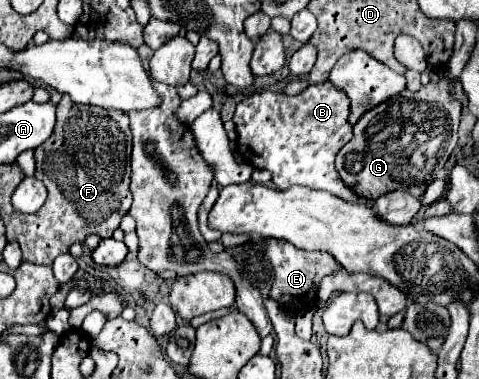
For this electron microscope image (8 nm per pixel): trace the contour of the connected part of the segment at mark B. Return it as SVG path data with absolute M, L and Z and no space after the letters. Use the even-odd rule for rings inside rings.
M329 80L323 84L311 84L295 96L273 94L267 90L245 98L237 104L233 114L237 152L243 154L243 160L253 168L269 170L271 182L277 190L287 190L299 184L315 190L327 190L341 200L365 204L369 200L355 196L355 192L345 188L333 166L337 152L353 136L347 120L347 108L347 96L343 96L343 92L339 92L339 88L335 88Z

